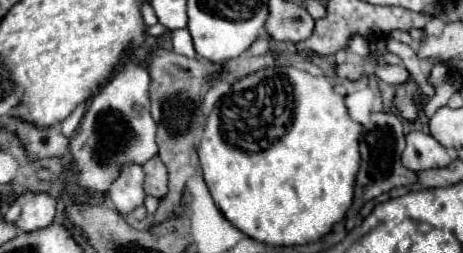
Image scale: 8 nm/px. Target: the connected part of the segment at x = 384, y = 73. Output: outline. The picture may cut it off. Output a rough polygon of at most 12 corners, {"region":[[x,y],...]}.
{"region":[[371,62],[375,74],[383,82],[397,86],[411,78],[405,68],[401,66],[387,66],[379,68]]}

